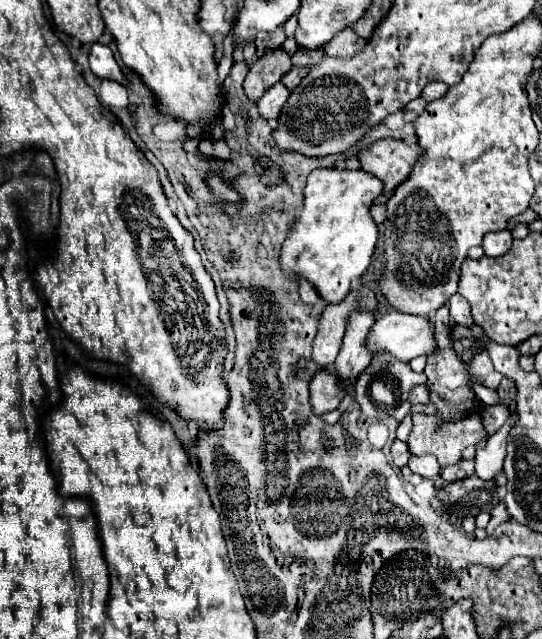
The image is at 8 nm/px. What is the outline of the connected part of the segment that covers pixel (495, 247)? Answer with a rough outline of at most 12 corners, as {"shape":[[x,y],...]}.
{"shape":[[492,231],[484,235],[484,253],[504,255],[512,245],[512,233]]}

